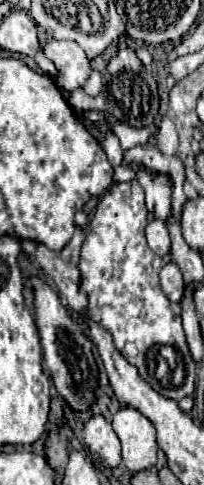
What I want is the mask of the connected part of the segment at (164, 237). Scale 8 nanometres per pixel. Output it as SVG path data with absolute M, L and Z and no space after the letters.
M151 220L145 228L145 238L149 242L149 248L159 254L159 256L167 256L169 248L171 248L171 240L169 240L169 232L167 232L167 224L159 222L159 220Z

